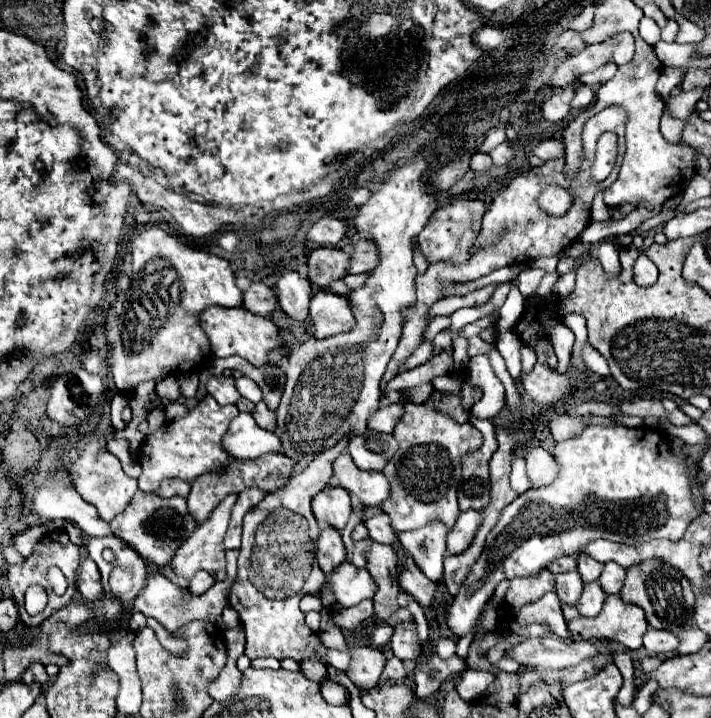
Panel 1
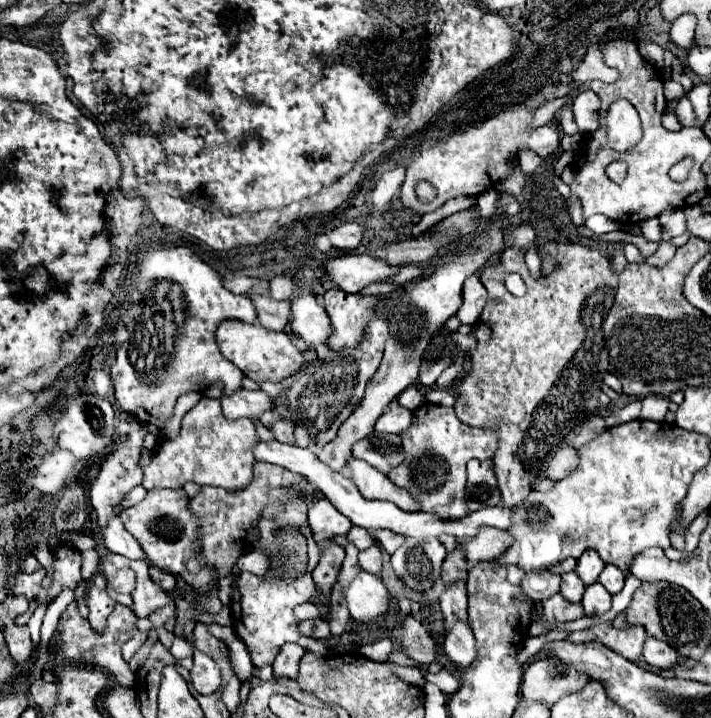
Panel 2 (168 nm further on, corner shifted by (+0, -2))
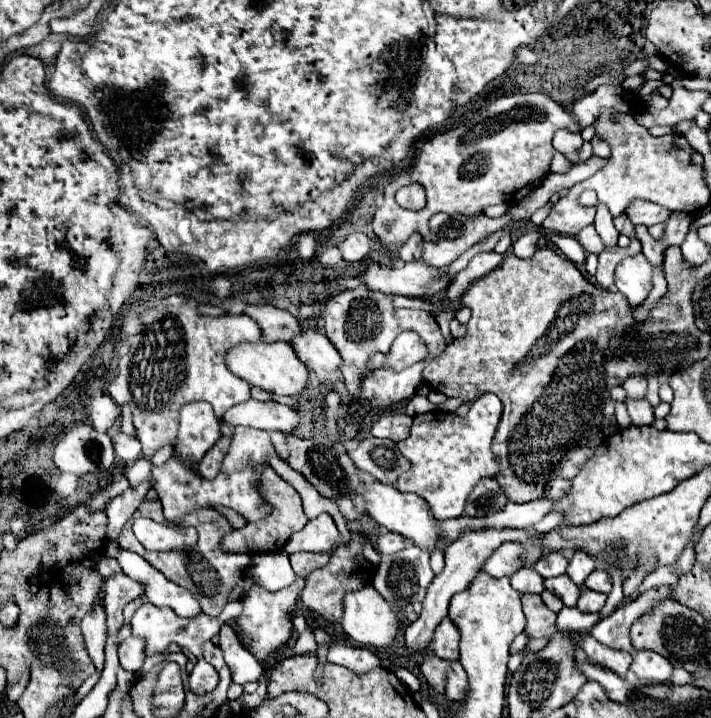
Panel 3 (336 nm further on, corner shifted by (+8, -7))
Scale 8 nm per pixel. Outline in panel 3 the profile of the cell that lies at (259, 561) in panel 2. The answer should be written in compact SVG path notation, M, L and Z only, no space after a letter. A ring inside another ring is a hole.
M283 550L255 554L247 570L247 576L253 578L265 590L281 590L297 578L289 564L289 554Z

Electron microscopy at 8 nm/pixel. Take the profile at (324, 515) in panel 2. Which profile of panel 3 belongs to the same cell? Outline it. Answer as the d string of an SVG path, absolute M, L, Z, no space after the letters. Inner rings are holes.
M319 514L317 518L309 520L307 526L295 532L287 544L285 552L327 552L339 544L339 530L329 514Z

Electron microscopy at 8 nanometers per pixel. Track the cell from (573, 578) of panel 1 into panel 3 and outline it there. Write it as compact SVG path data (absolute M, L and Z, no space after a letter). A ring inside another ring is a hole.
M567 574L557 576L557 578L547 578L545 588L549 592L553 592L557 598L561 598L565 606L575 606L579 592L581 592L581 588L577 588L575 582L571 582L571 578Z

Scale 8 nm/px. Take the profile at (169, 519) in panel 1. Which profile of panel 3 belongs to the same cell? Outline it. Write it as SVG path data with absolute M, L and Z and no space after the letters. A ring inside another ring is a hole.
M143 500L143 502L139 504L139 508L135 510L133 518L129 518L129 522L123 526L123 530L121 530L119 538L117 538L119 546L137 552L137 554L143 556L153 568L157 568L167 580L171 580L171 582L175 582L175 584L179 584L179 586L191 590L191 592L197 596L197 600L199 600L199 604L201 604L201 610L203 610L205 614L209 614L209 616L219 616L221 610L223 610L223 606L227 604L227 596L229 596L233 584L235 584L239 578L245 576L245 570L247 570L247 566L249 566L249 562L251 562L251 554L225 554L225 552L217 546L217 542L221 542L221 534L225 534L225 530L229 530L227 518L221 516L219 512L211 510L211 508L203 508L203 510L189 512L181 522L183 522L185 526L197 528L197 532L199 532L199 542L197 542L195 548L193 548L193 552L197 552L197 554L175 554L175 552L149 552L147 548L143 548L143 544L135 538L135 534L133 534L133 530L131 530L133 520L135 520L135 518L141 518L141 516L151 518L151 520L155 520L155 522L165 522L163 510L161 510L161 502L159 502L159 500Z

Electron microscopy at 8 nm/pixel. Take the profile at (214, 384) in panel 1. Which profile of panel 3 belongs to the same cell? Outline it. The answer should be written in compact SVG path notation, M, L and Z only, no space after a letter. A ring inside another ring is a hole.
M249 398L247 402L235 404L225 412L225 422L231 426L249 426L257 430L279 430L291 434L299 426L299 416L293 408L277 402L259 402Z

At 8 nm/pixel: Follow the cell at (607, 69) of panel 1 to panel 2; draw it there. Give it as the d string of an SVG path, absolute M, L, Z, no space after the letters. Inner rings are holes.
M591 40L588 52L579 69L571 73L572 79L576 84L582 85L593 79L599 79L605 83L613 83L619 79L619 72L614 68L607 67L604 63L597 40Z

